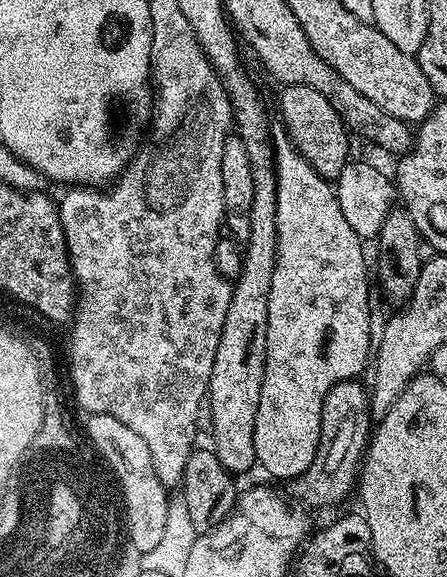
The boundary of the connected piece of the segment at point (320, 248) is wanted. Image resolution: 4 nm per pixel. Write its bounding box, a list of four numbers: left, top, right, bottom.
[253,135,373,477]

